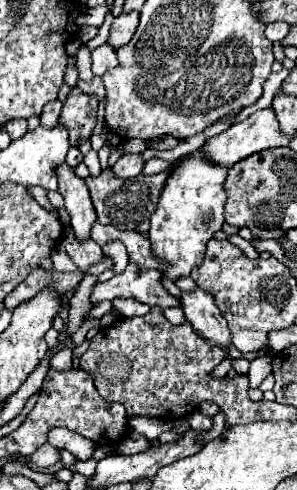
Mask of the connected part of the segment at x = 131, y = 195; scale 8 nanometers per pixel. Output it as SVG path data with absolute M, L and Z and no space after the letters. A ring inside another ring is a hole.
M176 159L168 171L158 173L158 175L138 175L132 179L118 179L110 173L110 169L104 169L100 177L86 177L86 185L90 189L90 197L94 203L94 209L98 213L98 221L102 225L114 225L116 229L122 231L134 231L142 221L150 219L152 213L156 211L162 187L166 185L166 179L172 175L172 171L180 165L180 159Z

